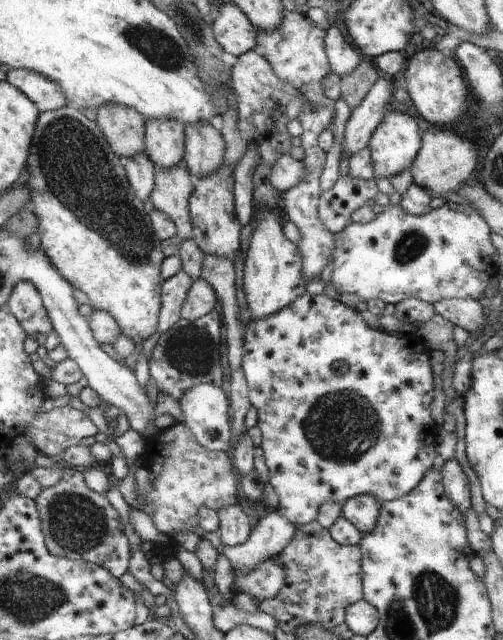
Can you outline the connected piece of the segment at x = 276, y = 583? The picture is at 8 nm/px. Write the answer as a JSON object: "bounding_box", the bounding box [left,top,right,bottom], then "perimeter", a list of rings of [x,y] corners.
{"bounding_box":[233,557,287,602],"perimeter":[[[277,557],[263,561],[251,573],[234,571],[234,575],[233,589],[249,594],[259,602],[277,597],[287,581],[287,569],[277,563]]]}

